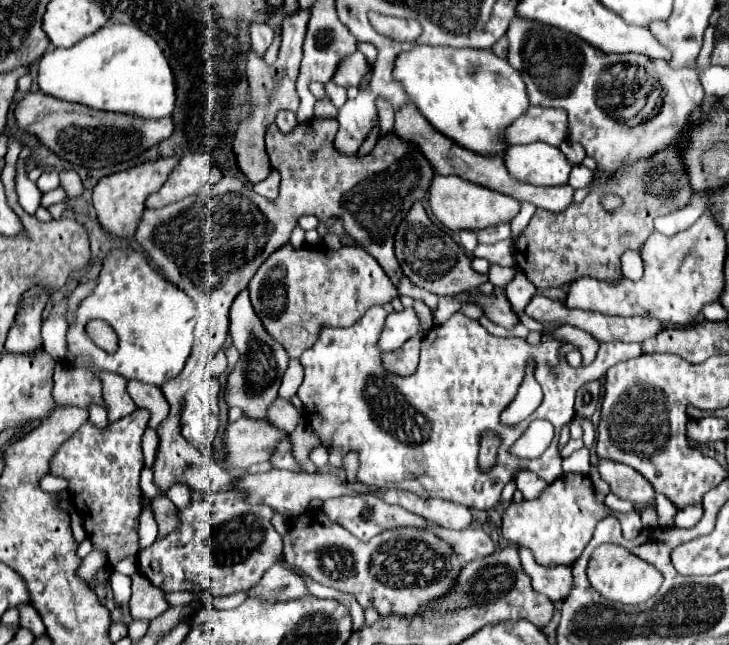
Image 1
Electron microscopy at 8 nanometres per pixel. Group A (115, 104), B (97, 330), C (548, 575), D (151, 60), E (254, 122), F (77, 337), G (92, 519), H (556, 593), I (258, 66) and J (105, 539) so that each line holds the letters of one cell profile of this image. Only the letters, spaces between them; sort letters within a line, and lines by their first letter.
A D
B
C H
E I
F
G J

